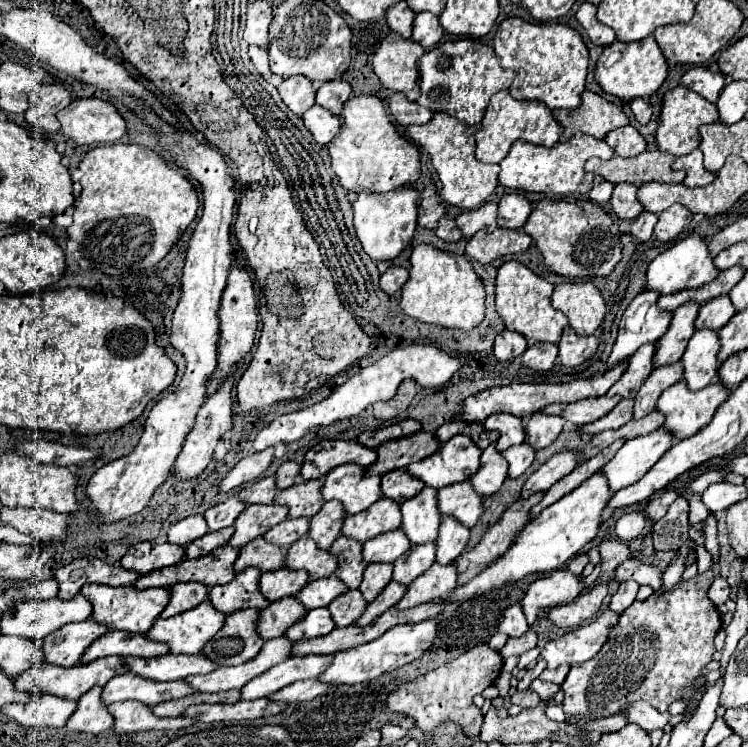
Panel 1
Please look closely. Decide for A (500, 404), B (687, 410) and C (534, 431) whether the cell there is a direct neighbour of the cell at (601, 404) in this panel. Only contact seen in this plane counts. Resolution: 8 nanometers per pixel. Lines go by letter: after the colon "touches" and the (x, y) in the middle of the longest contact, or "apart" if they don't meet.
A: touches (573, 402)
B: apart
C: touches (555, 414)

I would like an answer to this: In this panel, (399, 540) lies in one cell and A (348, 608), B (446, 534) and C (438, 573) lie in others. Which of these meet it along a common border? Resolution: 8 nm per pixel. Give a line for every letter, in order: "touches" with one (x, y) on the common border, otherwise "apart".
A: apart
B: apart
C: apart

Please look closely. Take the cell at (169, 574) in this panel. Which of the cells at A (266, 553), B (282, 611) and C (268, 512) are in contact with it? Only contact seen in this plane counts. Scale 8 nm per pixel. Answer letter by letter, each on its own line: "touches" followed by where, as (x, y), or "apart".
A: touches (235, 561)
B: apart
C: touches (233, 546)

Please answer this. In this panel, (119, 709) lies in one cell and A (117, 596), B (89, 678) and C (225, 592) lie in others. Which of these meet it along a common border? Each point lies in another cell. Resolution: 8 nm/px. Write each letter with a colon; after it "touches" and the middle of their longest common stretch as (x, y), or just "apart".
A: apart
B: apart
C: apart

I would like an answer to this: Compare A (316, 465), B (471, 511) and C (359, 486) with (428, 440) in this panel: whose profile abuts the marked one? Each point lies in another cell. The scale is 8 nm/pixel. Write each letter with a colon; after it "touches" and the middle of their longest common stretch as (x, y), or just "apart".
A: touches (375, 461)
B: apart
C: touches (371, 474)

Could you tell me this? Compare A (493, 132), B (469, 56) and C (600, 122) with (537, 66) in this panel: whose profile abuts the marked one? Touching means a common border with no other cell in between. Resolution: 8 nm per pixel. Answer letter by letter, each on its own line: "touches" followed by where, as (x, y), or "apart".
A: touches (528, 100)
B: touches (502, 66)
C: touches (574, 108)

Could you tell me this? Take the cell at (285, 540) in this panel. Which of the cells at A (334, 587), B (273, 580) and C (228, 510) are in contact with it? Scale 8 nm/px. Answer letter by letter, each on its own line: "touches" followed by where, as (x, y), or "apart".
A: apart
B: apart
C: apart

